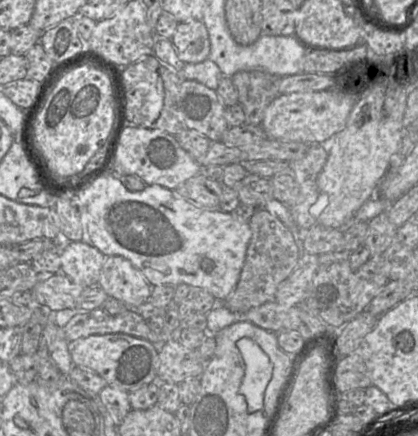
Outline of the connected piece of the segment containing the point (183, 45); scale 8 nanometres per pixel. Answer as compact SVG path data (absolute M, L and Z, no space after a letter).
M200 20L179 23L171 42L178 58L186 64L201 63L209 57L209 35Z

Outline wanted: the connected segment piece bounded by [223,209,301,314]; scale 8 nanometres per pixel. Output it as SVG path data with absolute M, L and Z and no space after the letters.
M266 209L258 210L248 223L252 236L245 263L236 287L223 301L224 305L236 314L244 314L254 307L275 301L279 285L297 268L301 258L291 231L278 217Z

